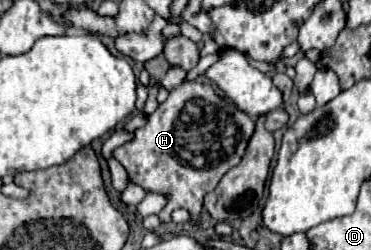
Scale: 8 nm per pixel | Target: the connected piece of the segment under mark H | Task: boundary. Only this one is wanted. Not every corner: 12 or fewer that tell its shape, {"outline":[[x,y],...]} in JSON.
{"outline":[[183,82],[113,150],[129,180],[191,220],[255,122]]}

